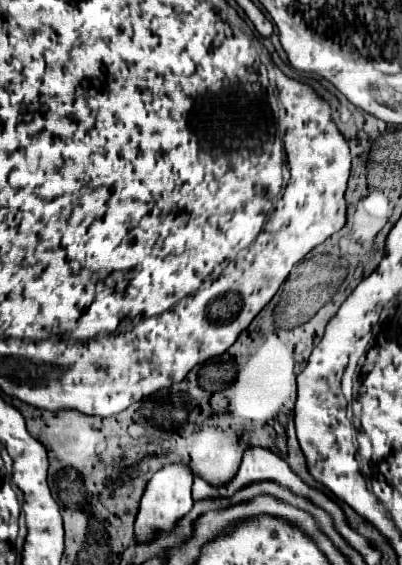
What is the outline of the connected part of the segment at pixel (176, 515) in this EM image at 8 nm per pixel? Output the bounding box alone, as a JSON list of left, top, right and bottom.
[135,464,193,540]

